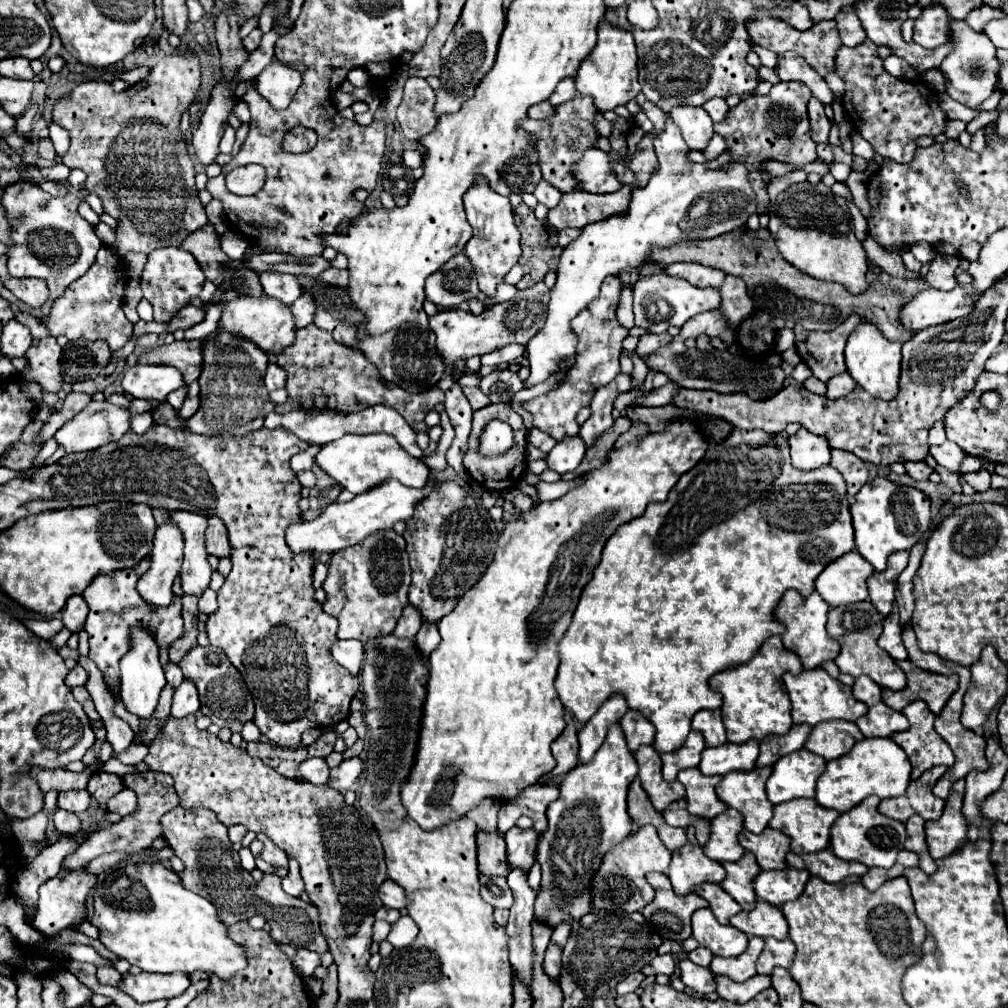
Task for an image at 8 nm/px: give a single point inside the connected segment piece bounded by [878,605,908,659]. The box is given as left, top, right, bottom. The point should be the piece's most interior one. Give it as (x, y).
(890, 640)

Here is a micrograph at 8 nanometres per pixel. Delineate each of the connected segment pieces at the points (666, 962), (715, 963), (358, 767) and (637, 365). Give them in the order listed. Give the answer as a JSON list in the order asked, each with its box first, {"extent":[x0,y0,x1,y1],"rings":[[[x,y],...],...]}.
[{"extent":[642,953,676,975],"rings":[[[666,953],[666,955],[654,957],[648,965],[644,965],[644,967],[642,967],[642,973],[644,973],[644,975],[660,975],[660,973],[672,975],[672,973],[674,973],[674,967],[676,967],[674,957],[672,957],[670,953]]]},{"extent":[710,937,764,981],"rings":[[[750,937],[748,949],[742,955],[714,957],[710,969],[714,975],[726,975],[734,981],[746,981],[756,975],[756,961],[758,961],[758,955],[762,953],[762,947],[764,947],[764,939]]]},{"extent":[328,757,364,793],"rings":[[[360,757],[342,759],[342,763],[330,771],[328,785],[332,789],[344,793],[344,791],[348,791],[354,785],[354,781],[360,777],[362,771],[364,771],[364,761]]]},{"extent":[631,353,649,383],"rings":[[[636,353],[632,354],[631,357],[634,364],[632,377],[634,377],[640,383],[643,383],[649,369],[646,363],[642,359],[639,359],[640,357]]]}]

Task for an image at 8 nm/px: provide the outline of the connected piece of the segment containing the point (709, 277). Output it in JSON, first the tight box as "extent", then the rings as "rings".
{"extent":[666,263,724,289],"rings":[[[672,263],[666,267],[666,273],[672,277],[680,277],[686,279],[688,283],[692,283],[694,287],[714,287],[720,289],[722,281],[724,281],[724,271],[716,271],[704,265],[694,265],[694,263]]]}

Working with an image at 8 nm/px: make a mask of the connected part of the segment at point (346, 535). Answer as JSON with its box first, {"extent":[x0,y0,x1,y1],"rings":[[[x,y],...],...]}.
{"extent":[286,477,440,553],"rings":[[[430,477],[426,481],[424,487],[414,489],[414,487],[406,487],[398,481],[386,479],[382,483],[378,483],[376,487],[372,487],[366,493],[356,495],[352,501],[348,503],[332,503],[324,509],[324,513],[312,521],[302,521],[302,523],[294,523],[292,527],[288,527],[286,531],[286,541],[292,547],[292,551],[302,553],[302,551],[314,551],[314,553],[326,553],[326,551],[340,551],[344,547],[362,543],[366,537],[378,533],[378,531],[388,531],[392,529],[394,523],[398,521],[408,521],[414,511],[416,505],[420,501],[424,501],[436,487],[440,485],[438,479]]]}

